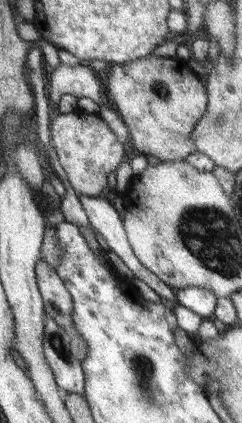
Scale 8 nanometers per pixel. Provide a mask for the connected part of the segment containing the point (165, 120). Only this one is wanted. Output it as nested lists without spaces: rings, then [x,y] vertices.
[[[148,55],[112,67],[104,87],[108,88],[109,98],[129,130],[133,152],[152,154],[161,161],[184,161],[197,152],[191,134],[205,116],[207,88],[182,61],[177,56]]]

